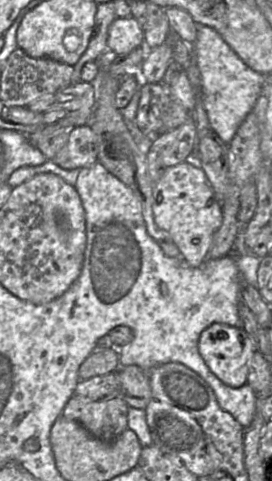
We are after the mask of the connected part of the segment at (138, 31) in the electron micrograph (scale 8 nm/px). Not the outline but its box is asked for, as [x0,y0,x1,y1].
[107,16,144,56]

